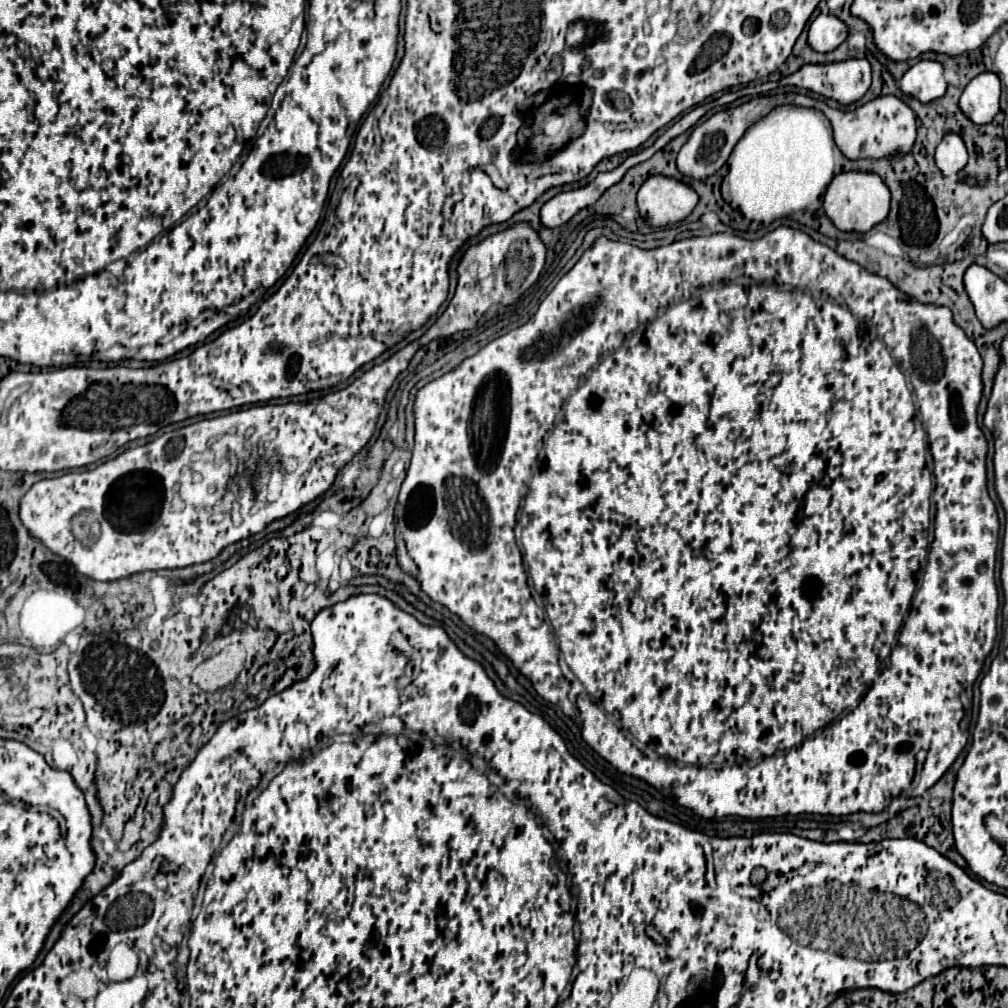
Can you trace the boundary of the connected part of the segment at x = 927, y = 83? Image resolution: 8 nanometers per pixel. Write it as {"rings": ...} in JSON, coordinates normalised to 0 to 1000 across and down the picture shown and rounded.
{"rings":[[[912,61],[896,74],[892,88],[902,96],[912,98],[914,102],[924,102],[936,96],[939,90],[936,64],[930,61]]]}

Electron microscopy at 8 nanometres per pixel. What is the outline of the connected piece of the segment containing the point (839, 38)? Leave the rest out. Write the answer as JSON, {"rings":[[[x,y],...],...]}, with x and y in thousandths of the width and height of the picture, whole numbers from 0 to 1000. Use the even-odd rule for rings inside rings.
{"rings":[[[814,13],[805,25],[801,33],[801,43],[807,51],[820,53],[830,49],[840,39],[840,25],[828,15]]]}

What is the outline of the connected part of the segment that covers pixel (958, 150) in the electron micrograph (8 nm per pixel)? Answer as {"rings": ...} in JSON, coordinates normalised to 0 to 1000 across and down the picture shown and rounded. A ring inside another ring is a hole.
{"rings":[[[941,132],[936,136],[936,140],[930,144],[928,162],[934,168],[936,174],[947,174],[959,164],[959,148],[955,138],[949,132]]]}

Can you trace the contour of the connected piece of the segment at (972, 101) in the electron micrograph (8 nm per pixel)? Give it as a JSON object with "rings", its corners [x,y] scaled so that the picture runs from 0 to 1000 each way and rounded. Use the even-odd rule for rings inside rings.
{"rings":[[[977,70],[957,86],[951,98],[951,108],[967,124],[979,124],[991,112],[991,96],[993,96],[991,76],[987,72]]]}

